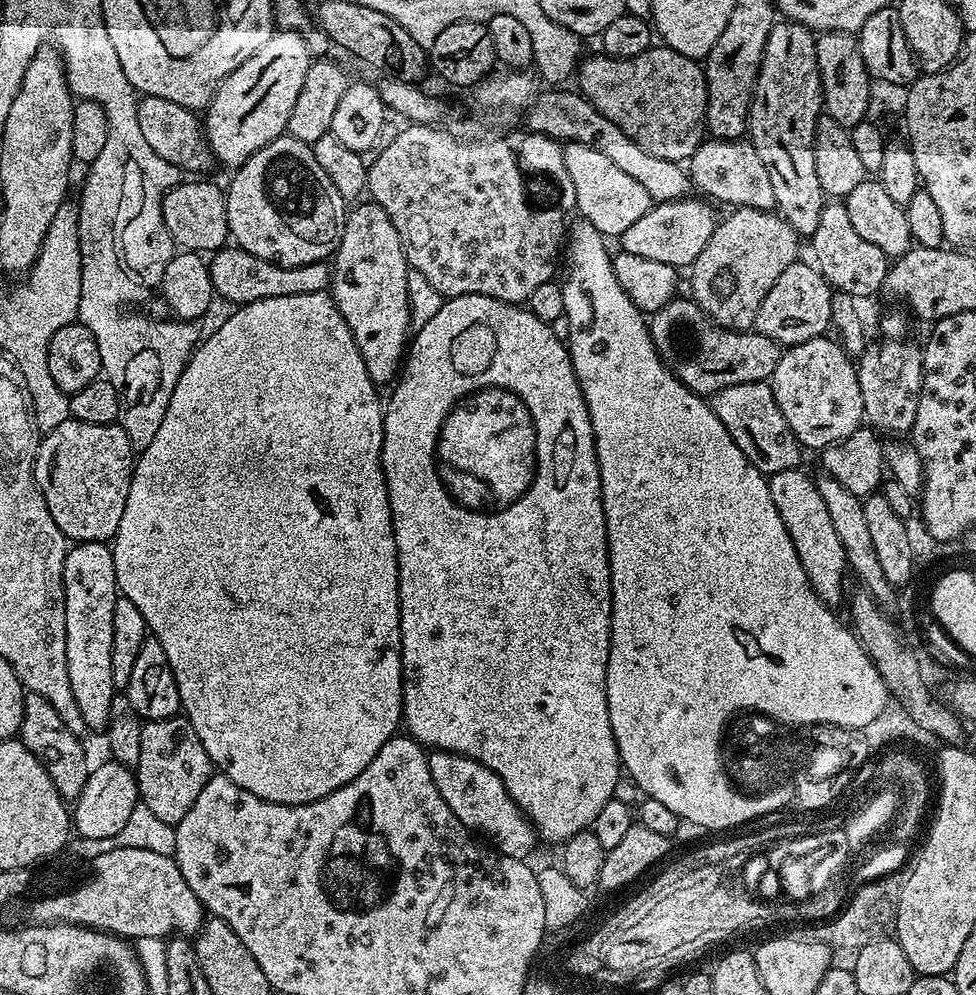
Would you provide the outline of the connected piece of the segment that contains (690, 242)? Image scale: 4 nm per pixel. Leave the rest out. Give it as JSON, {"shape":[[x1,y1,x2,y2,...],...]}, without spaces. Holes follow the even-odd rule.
{"shape":[[700,198,675,200,670,204,653,203,651,210,642,214,634,226,619,233,619,247,638,258,651,258,653,262,666,262,678,270,687,269,706,250,710,234,714,234,718,216,712,213,713,205],[708,203,708,204,703,204]]}

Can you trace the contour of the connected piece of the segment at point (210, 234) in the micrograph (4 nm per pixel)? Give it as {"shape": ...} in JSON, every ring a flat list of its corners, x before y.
{"shape":[[208,178,188,179,176,184,162,198,162,222,166,222,166,230,170,230,170,238,179,251,215,254,230,240,228,197,221,185,219,188,204,180]]}

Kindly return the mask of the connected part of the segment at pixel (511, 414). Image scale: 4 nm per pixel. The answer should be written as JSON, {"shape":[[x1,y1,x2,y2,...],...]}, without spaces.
{"shape":[[466,294,445,299,443,306,426,322,426,326,415,329,406,349,406,359,402,371,391,389,392,397,387,397,384,408,384,445,380,451,380,461,384,467,384,481,388,487,388,501,392,511,392,533,396,543,398,558,398,582,400,583,400,661,402,662,402,680,404,682,404,715,403,727,407,735,417,740,421,746,437,752,457,752,471,760,482,762,506,786,510,798,523,810,537,837,548,844,563,845,564,841,574,838,574,834,591,829,594,818,602,811,602,806,612,800,615,783,622,777,620,751,614,738,614,730,610,726,610,710,606,694,606,674,608,673,608,655,612,641,612,579,610,578,610,562,608,561,608,531,604,517,604,503,600,489,600,471,596,461,596,443,592,433,592,423,576,371,572,369,572,357,568,355,565,341,552,333,553,329,543,324,534,314,515,304,504,304,482,294]]}

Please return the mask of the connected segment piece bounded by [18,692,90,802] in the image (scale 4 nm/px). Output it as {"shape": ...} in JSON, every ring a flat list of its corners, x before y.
{"shape":[[28,692,24,698,24,709,22,710,22,726,18,733,18,738,38,758,44,763,46,774,50,774,50,782,54,782,54,790,65,802,79,801,84,794,86,778,90,771,88,756,84,753,81,737,74,735,70,730,66,730,66,722,58,718,54,706,42,698,42,694]]}

